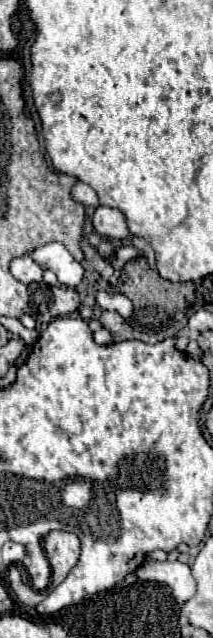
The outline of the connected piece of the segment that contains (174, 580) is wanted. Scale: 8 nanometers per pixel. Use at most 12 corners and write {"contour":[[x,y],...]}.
{"contour":[[181,561],[143,563],[137,577],[171,589],[177,603],[195,595],[195,579]]}

